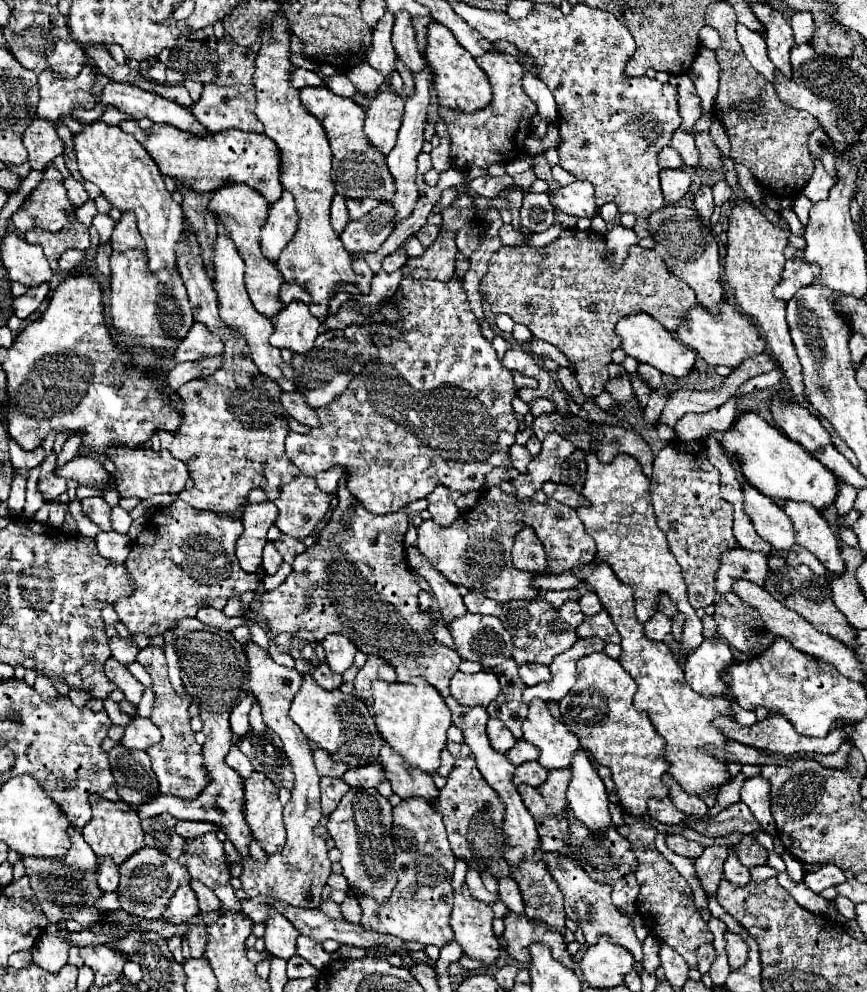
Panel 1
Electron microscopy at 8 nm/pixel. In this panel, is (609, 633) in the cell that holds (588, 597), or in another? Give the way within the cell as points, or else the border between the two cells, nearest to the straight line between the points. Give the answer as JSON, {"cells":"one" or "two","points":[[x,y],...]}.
{"cells":"two","points":[[586,617],[594,616],[603,609]]}

